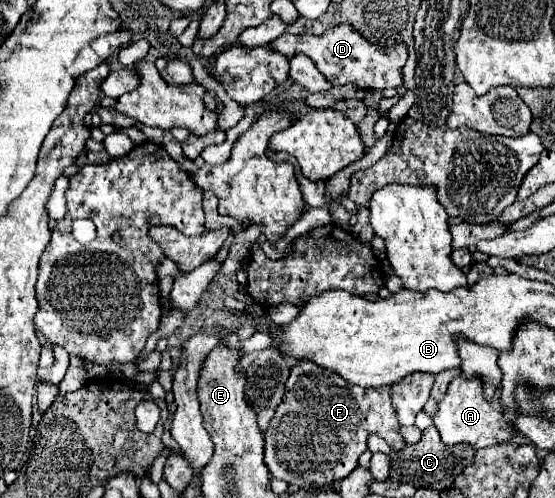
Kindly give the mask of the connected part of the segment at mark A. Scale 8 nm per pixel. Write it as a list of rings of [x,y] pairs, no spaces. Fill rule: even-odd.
[[[460,374],[450,382],[448,390],[450,392],[438,404],[438,412],[434,416],[434,424],[438,426],[438,432],[440,432],[444,444],[468,442],[474,448],[482,448],[482,446],[492,446],[496,442],[506,442],[508,438],[512,438],[516,434],[516,432],[512,432],[514,428],[502,420],[500,402],[498,402],[500,390],[496,390],[496,394],[488,400],[484,396],[482,378],[478,378],[478,376],[466,378],[464,374]],[[468,390],[470,390],[470,394],[468,394]]]

